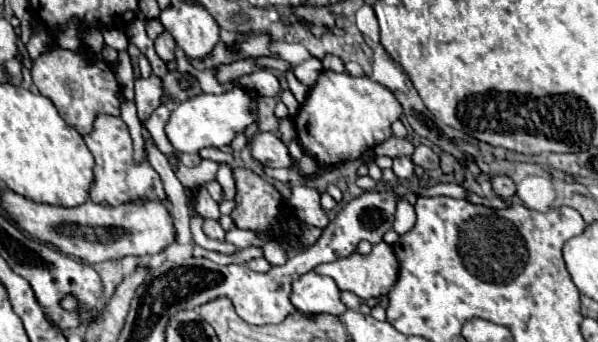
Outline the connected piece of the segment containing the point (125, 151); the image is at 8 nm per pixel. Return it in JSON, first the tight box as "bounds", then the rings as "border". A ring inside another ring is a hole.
{"bounds":[84,115,166,205],"border":[[[100,115],[94,123],[94,131],[84,137],[86,147],[94,155],[94,183],[90,189],[90,201],[120,205],[134,199],[162,199],[166,201],[166,193],[158,173],[150,167],[148,161],[142,165],[134,165],[132,161],[132,139],[126,123],[120,117]]]}

